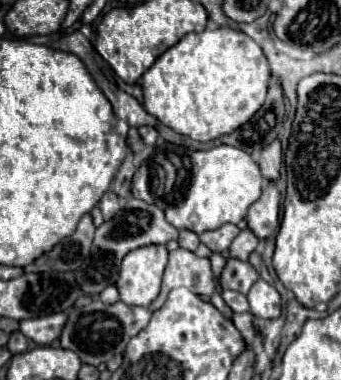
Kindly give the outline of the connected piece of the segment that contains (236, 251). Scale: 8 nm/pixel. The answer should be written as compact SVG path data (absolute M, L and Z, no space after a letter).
M245 228L245 230L241 230L241 234L233 240L233 244L231 244L231 248L229 248L229 254L231 254L231 258L237 258L237 260L247 262L247 260L249 260L249 254L251 254L253 250L257 250L257 244L259 244L259 240L253 236L253 232L249 232L249 228Z

